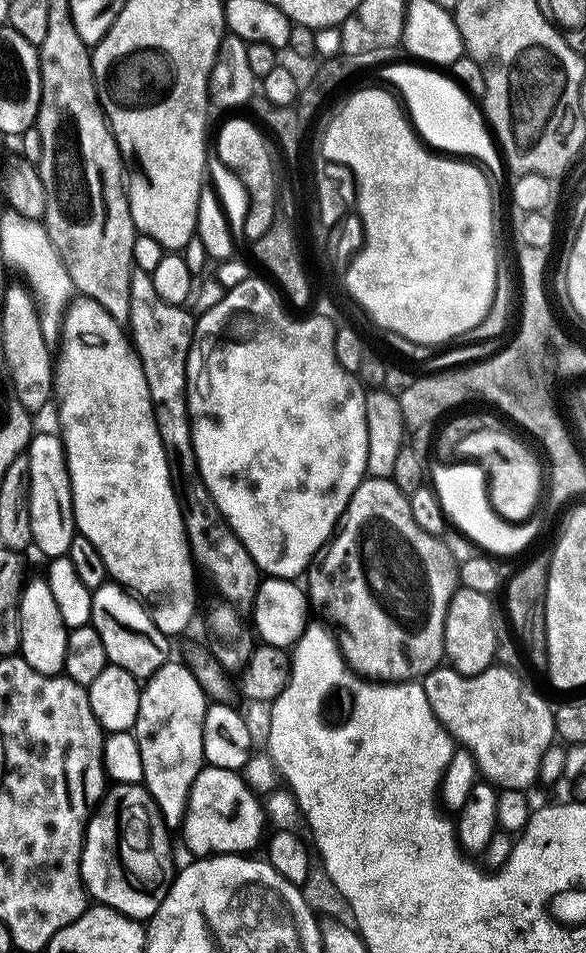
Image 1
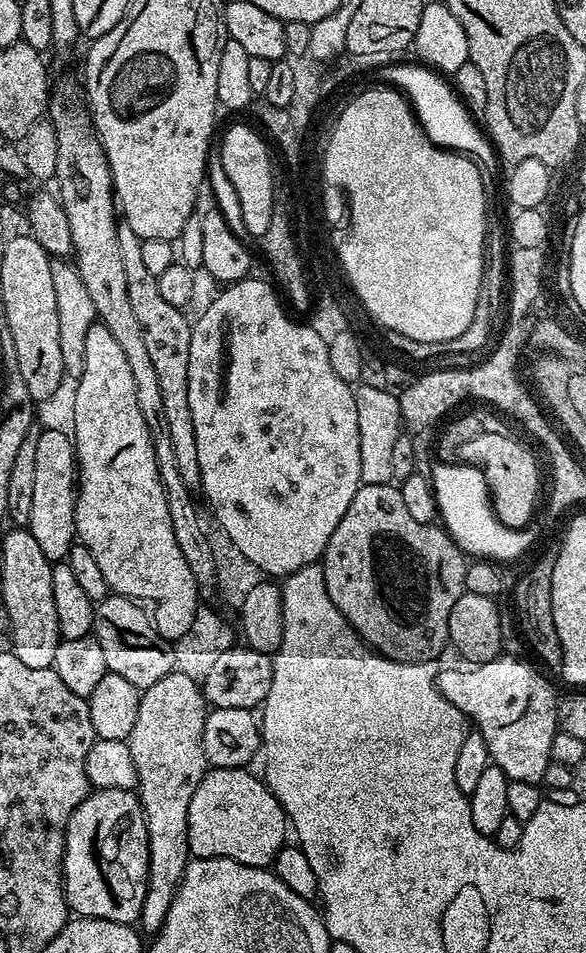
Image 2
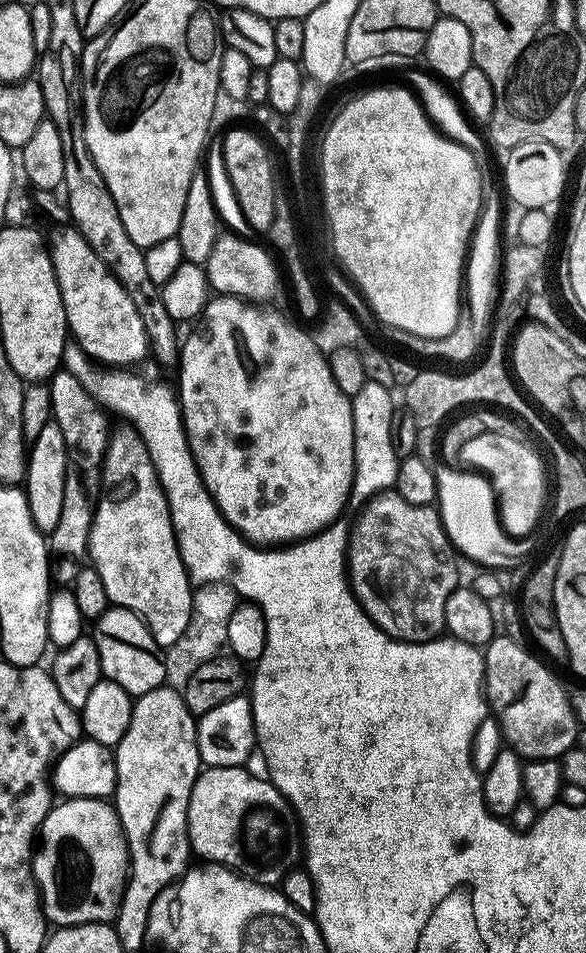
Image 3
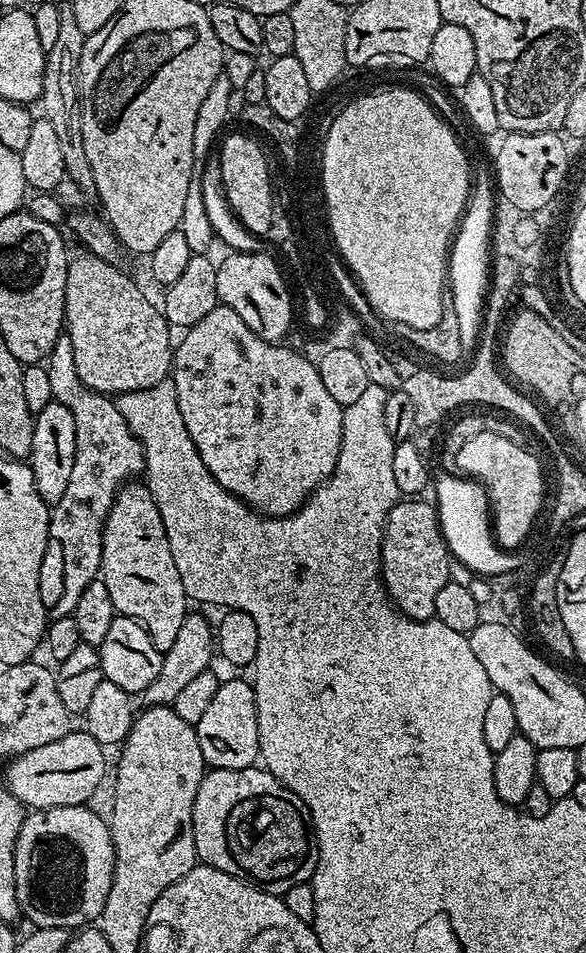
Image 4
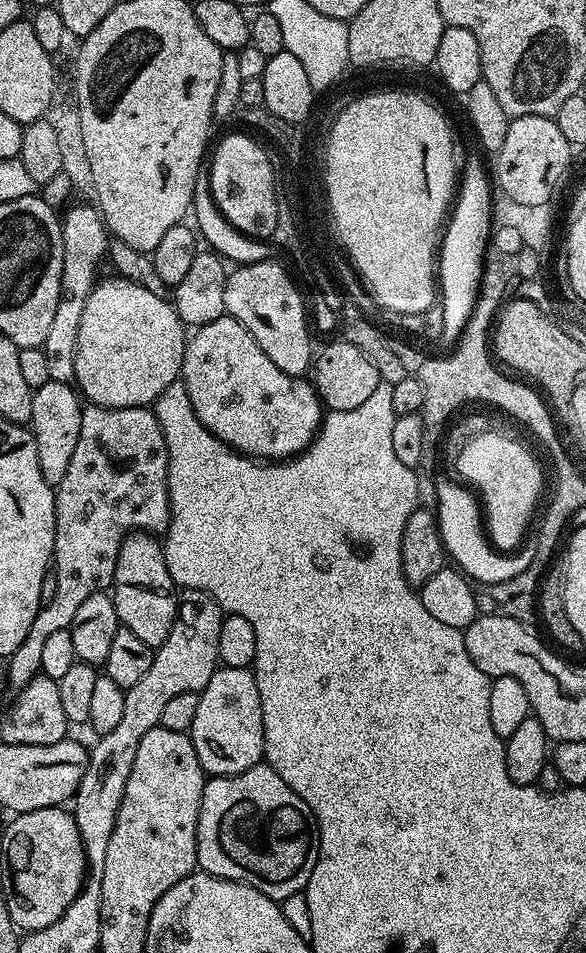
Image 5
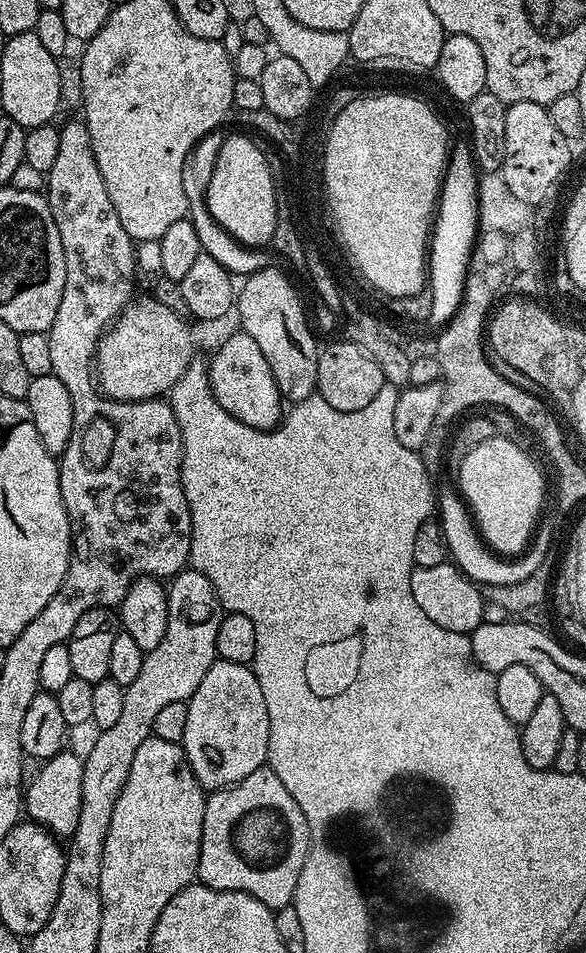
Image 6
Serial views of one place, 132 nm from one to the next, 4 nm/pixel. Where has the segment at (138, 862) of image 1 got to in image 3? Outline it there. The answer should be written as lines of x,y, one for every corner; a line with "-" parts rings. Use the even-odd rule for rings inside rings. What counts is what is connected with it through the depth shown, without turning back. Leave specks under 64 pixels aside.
77,796
53,803
38,833
32,871
40,889
44,917
48,919
49,925
69,928
71,924
106,924
115,921
116,915
120,913
120,903
130,871
128,840
124,837
122,822
115,807
107,799
95,800

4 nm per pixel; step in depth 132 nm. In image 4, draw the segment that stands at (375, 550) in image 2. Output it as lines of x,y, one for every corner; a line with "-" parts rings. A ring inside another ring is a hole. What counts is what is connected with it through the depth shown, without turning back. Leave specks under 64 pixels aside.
424,498
401,499
390,510
388,520
384,524
384,539
380,541
380,570
384,591
389,600
412,620
430,620
436,615
438,590
450,582
448,576
452,572
453,557
444,541
444,531
440,528
440,514
435,503
424,501

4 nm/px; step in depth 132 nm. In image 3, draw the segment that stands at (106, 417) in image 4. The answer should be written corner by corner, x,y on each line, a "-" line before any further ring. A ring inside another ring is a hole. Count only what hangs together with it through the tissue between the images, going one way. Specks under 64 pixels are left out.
58,370
52,375
51,381
48,384
50,390
50,398
52,399
52,420
62,430
62,438
66,438
66,450
68,451
68,461
66,462
66,490
62,494
62,518
58,518
58,526
50,534
50,548
53,553
61,552
64,556
84,556
88,551
88,535
92,529
92,513
94,511
93,497
88,497
91,494
92,488
99,489
102,484
102,469
104,467
104,456
108,452
108,442
110,439
110,427
108,428
108,420
105,409
97,404
95,398
87,392
82,386
82,382
78,382
78,378
74,378
74,374
70,374
67,370

